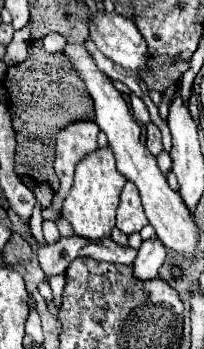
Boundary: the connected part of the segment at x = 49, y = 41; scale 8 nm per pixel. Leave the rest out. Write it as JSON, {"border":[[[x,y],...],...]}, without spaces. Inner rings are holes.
{"border":[[[50,32],[50,34],[46,36],[46,50],[48,50],[48,52],[62,52],[60,48],[64,46],[64,42],[66,42],[66,38],[64,38],[62,34]]]}

